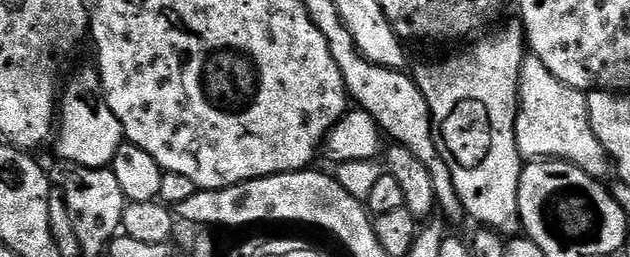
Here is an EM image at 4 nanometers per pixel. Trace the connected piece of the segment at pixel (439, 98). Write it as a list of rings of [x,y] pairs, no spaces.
[[[522,24],[506,25],[480,36],[456,57],[414,70],[413,76],[429,103],[435,142],[453,175],[464,214],[510,239],[521,229],[519,180],[525,160],[519,153],[515,124],[527,44]]]

